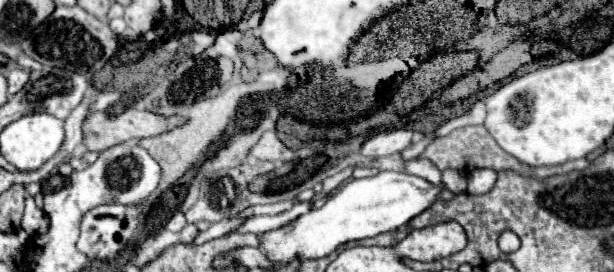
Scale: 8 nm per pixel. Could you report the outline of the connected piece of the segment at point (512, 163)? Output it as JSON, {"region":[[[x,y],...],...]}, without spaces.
{"region":[[[476,125],[476,127],[460,127],[460,129],[454,129],[446,137],[434,139],[424,149],[424,153],[420,155],[420,159],[432,161],[440,171],[444,171],[444,169],[456,169],[456,171],[464,173],[464,169],[466,169],[466,173],[470,173],[474,169],[494,169],[494,171],[510,169],[510,171],[514,171],[518,175],[526,175],[526,177],[534,177],[534,179],[548,179],[548,177],[554,177],[554,175],[566,175],[570,171],[586,169],[590,165],[588,159],[576,159],[576,161],[568,161],[568,163],[556,165],[556,167],[530,167],[530,165],[524,165],[518,159],[514,159],[512,155],[508,155],[504,149],[500,149],[500,145],[492,139],[492,135],[482,125]]]}

